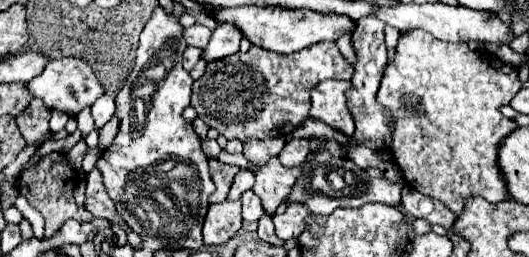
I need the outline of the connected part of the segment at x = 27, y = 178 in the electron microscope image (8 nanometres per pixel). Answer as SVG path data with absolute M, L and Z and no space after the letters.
M52 151L44 157L38 159L38 163L28 165L28 169L22 171L22 175L18 177L18 191L20 195L24 195L28 199L28 203L38 209L42 213L42 217L46 219L46 239L52 237L68 219L76 219L76 221L90 221L90 213L86 213L84 207L76 205L74 201L74 187L76 187L76 169L72 165L68 165L66 155Z

